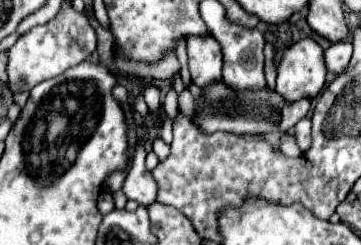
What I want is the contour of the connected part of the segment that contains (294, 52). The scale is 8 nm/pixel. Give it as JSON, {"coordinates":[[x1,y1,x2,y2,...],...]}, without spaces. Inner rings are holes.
{"coordinates":[[301,39,285,49,277,65,277,91,287,101,315,99,325,87,323,49,313,39]]}

